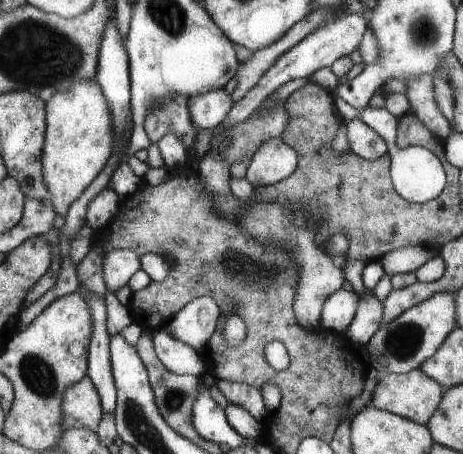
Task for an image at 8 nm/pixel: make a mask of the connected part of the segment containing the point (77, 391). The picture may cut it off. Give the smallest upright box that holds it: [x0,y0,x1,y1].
[63,377,105,431]

